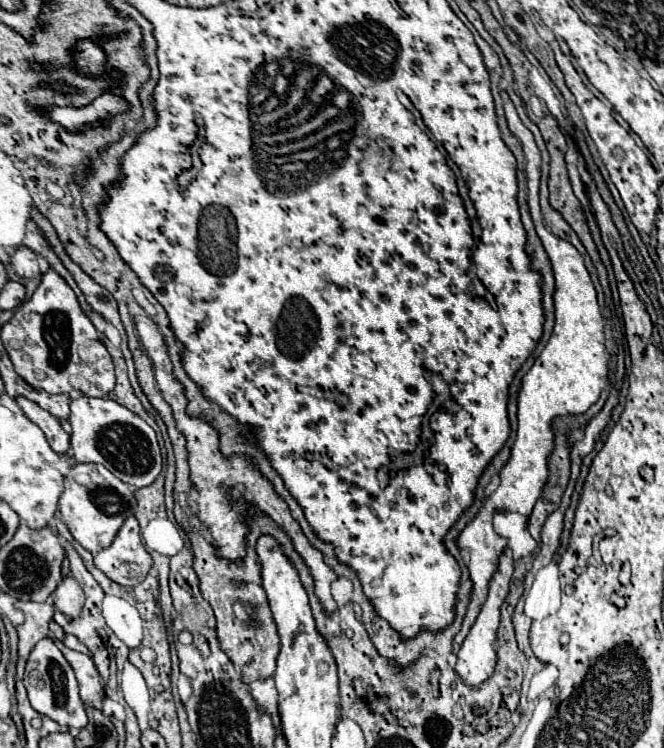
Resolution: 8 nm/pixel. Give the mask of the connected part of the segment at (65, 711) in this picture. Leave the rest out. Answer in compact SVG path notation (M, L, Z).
M52 638L40 640L36 644L36 648L32 650L32 654L30 654L28 662L26 662L24 686L28 690L30 704L38 714L44 714L44 716L52 718L60 726L70 726L76 732L86 726L88 718L86 718L86 712L84 712L84 704L82 704L80 696L78 696L76 676L74 676L70 664L66 662L66 658L62 656L62 652L52 642Z

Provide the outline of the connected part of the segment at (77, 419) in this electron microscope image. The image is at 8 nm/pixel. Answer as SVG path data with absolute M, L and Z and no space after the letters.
M80 396L70 402L68 422L72 426L70 446L76 462L104 464L116 478L136 488L150 486L162 470L162 456L156 432L134 412L110 398Z

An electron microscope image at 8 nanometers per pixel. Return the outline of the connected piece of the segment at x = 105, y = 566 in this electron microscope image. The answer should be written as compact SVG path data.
M134 516L126 518L114 542L94 556L94 566L122 586L136 586L146 578L152 558L140 540Z

